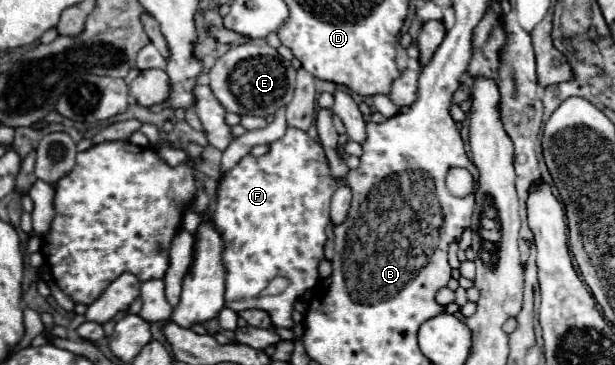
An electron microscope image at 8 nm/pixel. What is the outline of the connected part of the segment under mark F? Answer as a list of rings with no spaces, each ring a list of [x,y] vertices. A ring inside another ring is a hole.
[[[288,127],[286,135],[282,139],[278,139],[276,143],[270,145],[270,151],[262,157],[252,157],[252,155],[246,155],[234,169],[230,169],[222,181],[220,181],[220,187],[218,187],[218,207],[216,207],[216,213],[214,213],[214,227],[216,231],[222,235],[222,241],[224,241],[224,251],[222,251],[222,261],[224,261],[224,271],[226,271],[226,307],[232,307],[234,311],[244,311],[244,309],[264,309],[270,313],[272,317],[272,323],[276,327],[286,327],[286,329],[292,329],[294,327],[294,321],[292,321],[292,309],[294,309],[294,301],[306,293],[308,289],[312,289],[318,281],[318,263],[324,259],[324,243],[326,243],[326,225],[330,221],[330,197],[332,193],[338,189],[338,183],[332,179],[330,175],[330,169],[328,169],[328,161],[326,161],[326,155],[324,155],[324,147],[310,139],[304,131],[296,129],[296,127]],[[274,277],[286,277],[290,281],[290,285],[284,289],[284,293],[280,295],[260,295],[266,285],[274,279]]]

